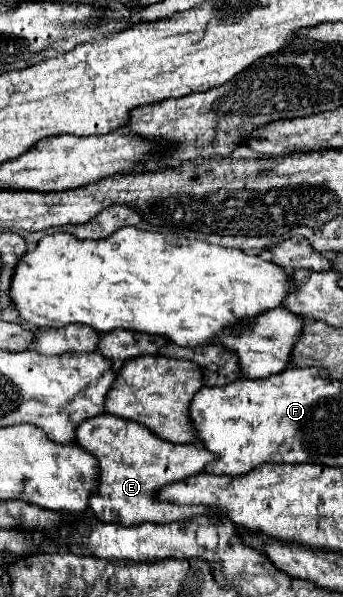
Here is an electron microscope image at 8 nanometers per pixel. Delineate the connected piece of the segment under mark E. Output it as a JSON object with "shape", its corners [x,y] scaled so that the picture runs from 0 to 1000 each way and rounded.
{"shape":[[[321,692],[251,702],[227,715],[222,732],[227,742],[292,776],[292,812],[286,826],[262,832],[262,849],[297,876],[356,876],[362,883],[379,883],[426,873],[507,876],[601,859],[636,859],[630,853],[589,846],[519,846],[461,836],[461,822],[472,816],[601,792],[601,782],[630,772],[630,762],[618,762],[589,742],[513,745],[461,735],[461,729],[449,729],[431,715],[414,715],[414,709],[367,705]]]}

